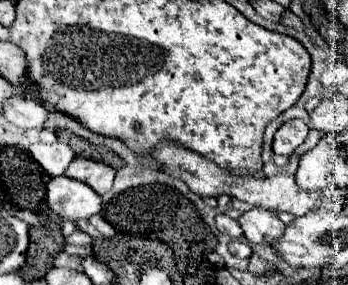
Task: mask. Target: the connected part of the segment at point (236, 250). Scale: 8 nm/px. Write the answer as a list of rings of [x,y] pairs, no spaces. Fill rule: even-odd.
[[[238,239],[230,241],[228,249],[230,249],[230,253],[232,253],[234,257],[240,257],[240,259],[248,259],[248,257],[252,255],[252,251],[250,251],[250,245],[246,245],[244,241],[238,241]]]

